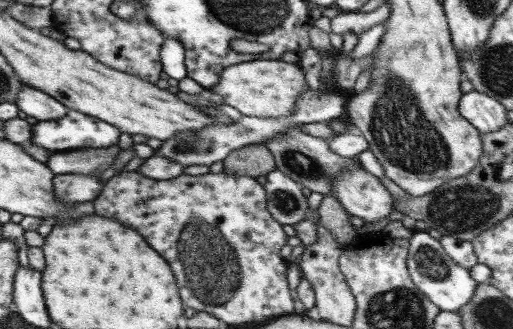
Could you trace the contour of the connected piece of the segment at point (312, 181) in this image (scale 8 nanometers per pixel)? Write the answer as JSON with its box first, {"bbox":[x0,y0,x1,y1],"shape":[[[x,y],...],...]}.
{"bbox":[266,127,361,196],"shape":[[[298,127],[283,131],[280,135],[266,140],[268,149],[276,157],[276,168],[281,169],[287,176],[297,181],[301,187],[322,195],[334,196],[334,178],[343,171],[352,171],[361,167],[357,156],[347,158],[330,149],[327,139],[305,134]]]}

